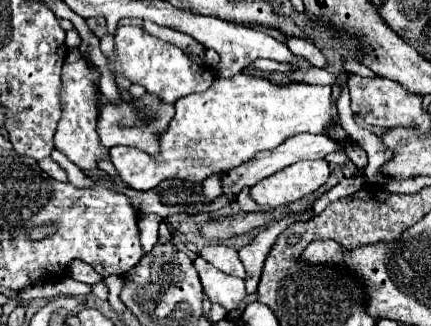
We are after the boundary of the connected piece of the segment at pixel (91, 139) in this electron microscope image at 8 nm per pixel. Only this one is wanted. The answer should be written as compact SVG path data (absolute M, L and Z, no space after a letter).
M81 58L73 64L65 64L61 72L61 120L55 134L55 148L65 154L81 170L97 168L97 160L107 156L109 150L101 146L97 134L97 94L99 94L99 70L87 58Z

